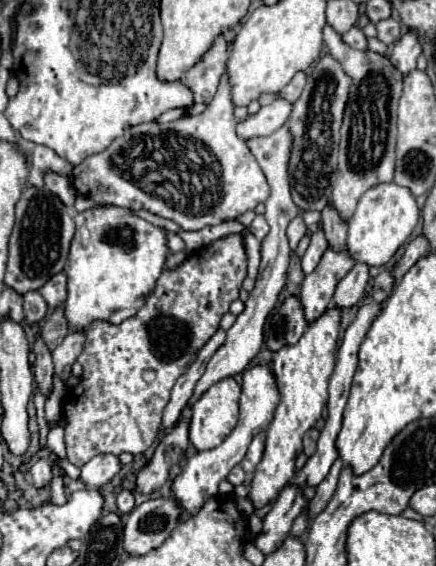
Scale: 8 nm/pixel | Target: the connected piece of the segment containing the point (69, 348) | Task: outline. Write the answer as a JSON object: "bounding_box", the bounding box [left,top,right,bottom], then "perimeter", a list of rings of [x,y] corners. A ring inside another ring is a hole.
{"bounding_box":[53,330,85,380],"perimeter":[[[75,330],[75,332],[69,332],[65,340],[53,350],[55,372],[59,374],[61,380],[67,380],[71,376],[71,366],[83,350],[83,342],[85,342],[85,332]]]}

